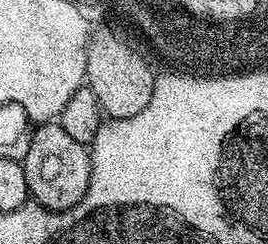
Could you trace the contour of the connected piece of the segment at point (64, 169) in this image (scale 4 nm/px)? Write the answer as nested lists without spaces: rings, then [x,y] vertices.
[[[40,124],[31,131],[23,150],[24,175],[28,193],[35,205],[43,206],[45,210],[69,210],[82,198],[92,171],[88,146],[78,144],[78,140],[62,132],[59,124]]]

